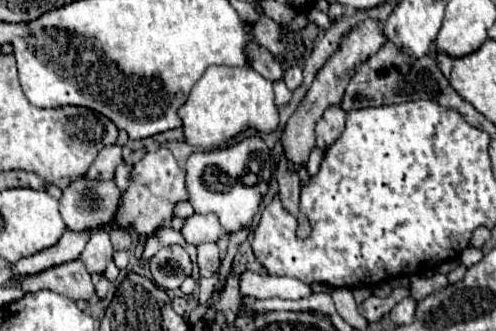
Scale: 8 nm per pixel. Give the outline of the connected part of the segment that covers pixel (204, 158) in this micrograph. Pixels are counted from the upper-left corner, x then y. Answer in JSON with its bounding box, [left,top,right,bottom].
[187,137,271,233]

